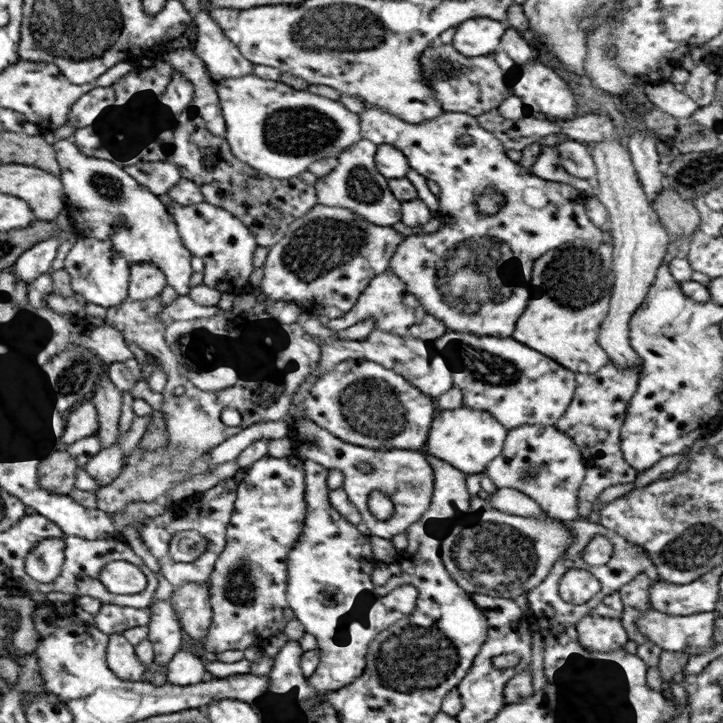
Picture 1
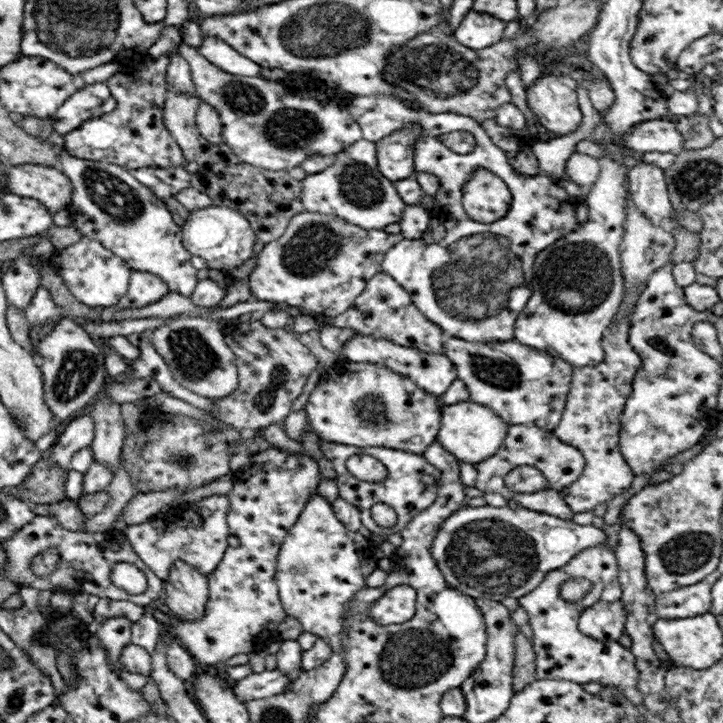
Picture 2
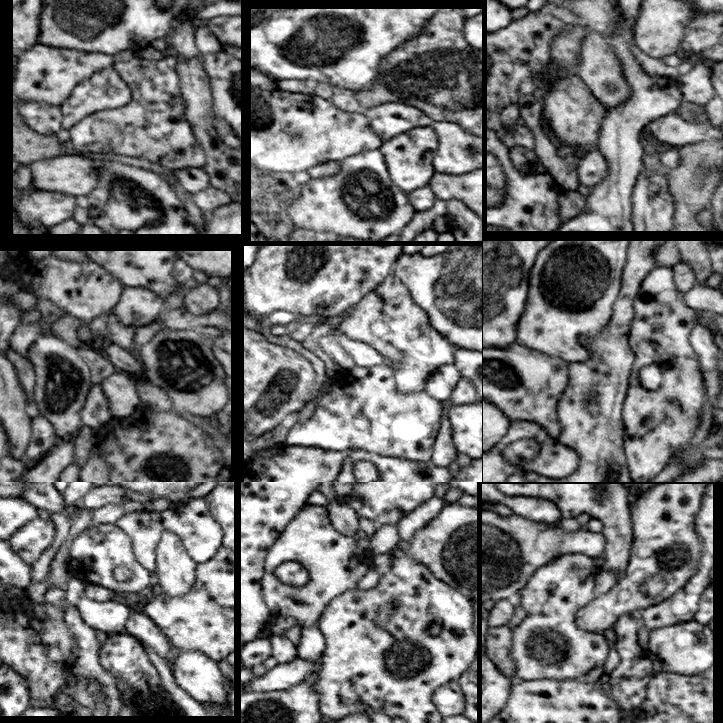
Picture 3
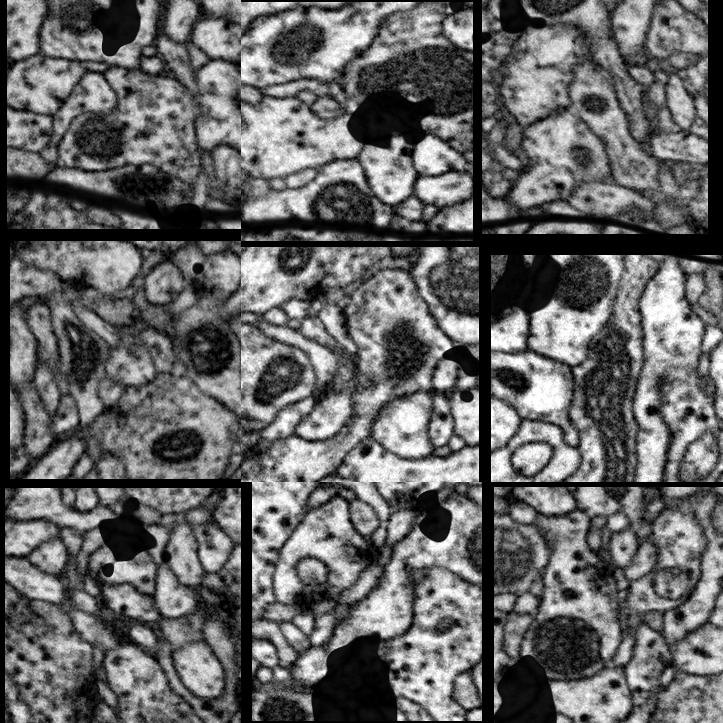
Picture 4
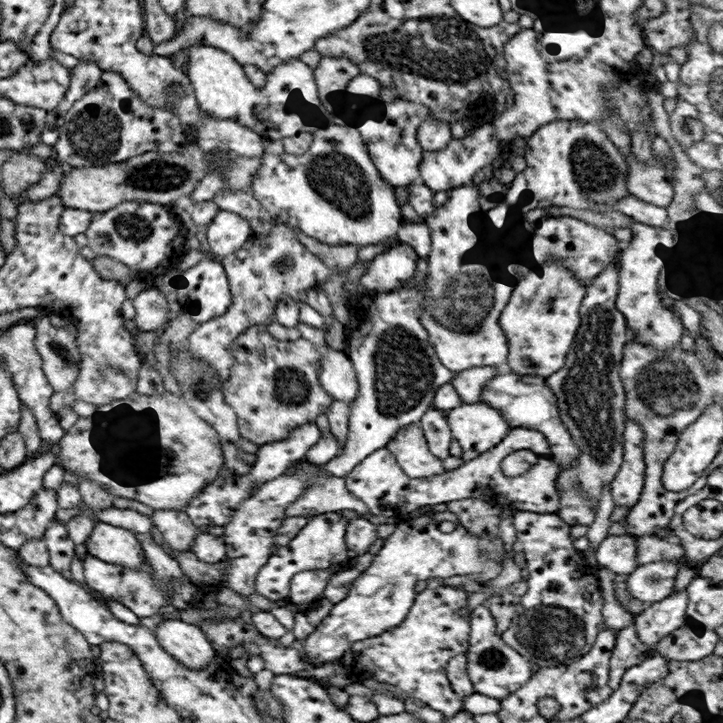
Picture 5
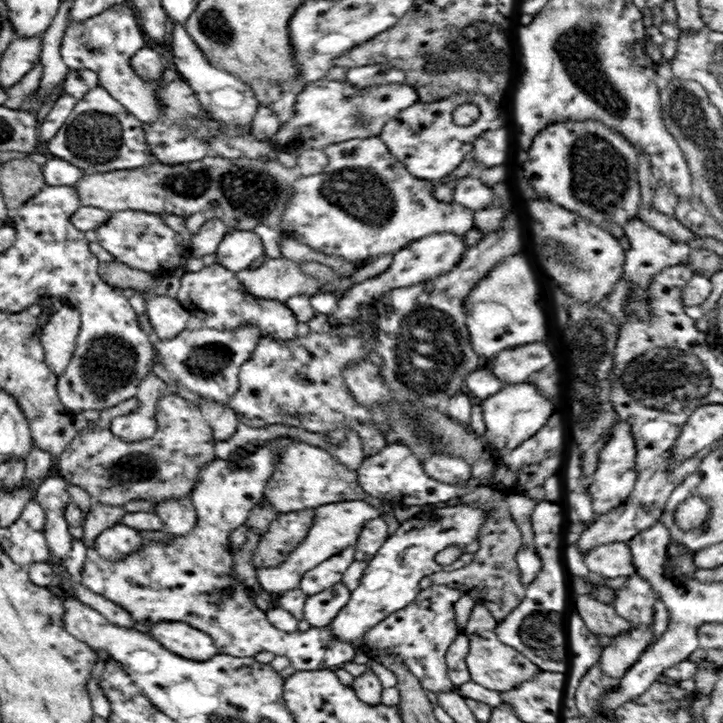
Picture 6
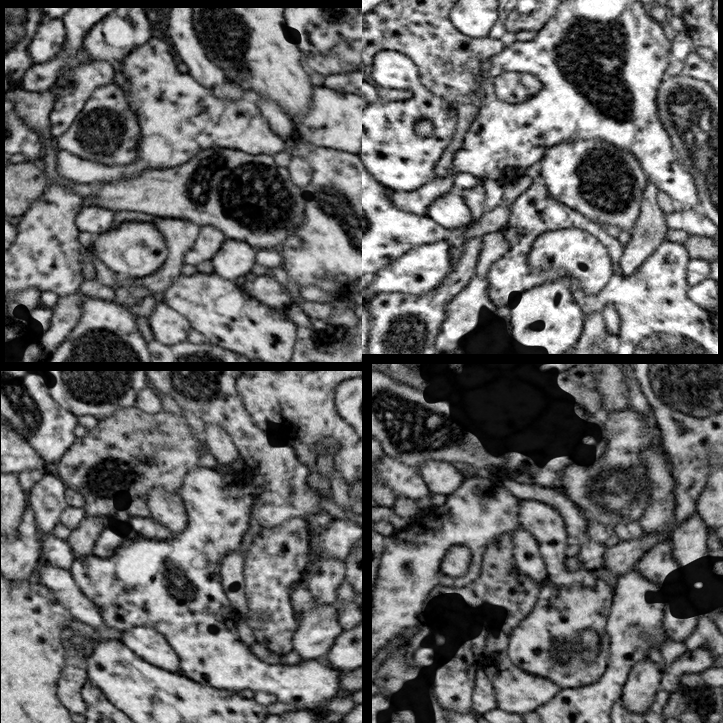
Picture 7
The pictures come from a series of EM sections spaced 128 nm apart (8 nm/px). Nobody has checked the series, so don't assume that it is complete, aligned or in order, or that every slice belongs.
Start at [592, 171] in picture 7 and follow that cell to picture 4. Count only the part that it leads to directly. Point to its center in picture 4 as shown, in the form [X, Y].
[561, 150]

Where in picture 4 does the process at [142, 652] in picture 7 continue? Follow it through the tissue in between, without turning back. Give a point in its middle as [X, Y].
[200, 672]

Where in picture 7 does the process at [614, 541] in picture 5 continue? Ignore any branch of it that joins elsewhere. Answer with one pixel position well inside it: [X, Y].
[656, 565]

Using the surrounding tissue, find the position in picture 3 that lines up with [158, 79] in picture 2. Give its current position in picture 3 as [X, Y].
[171, 72]

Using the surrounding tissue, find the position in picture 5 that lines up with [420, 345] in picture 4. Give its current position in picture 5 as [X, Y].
[415, 370]

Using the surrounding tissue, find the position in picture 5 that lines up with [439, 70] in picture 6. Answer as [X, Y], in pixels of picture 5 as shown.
[399, 62]

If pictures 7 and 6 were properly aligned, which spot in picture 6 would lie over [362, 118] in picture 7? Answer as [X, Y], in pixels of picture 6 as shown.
[396, 114]

